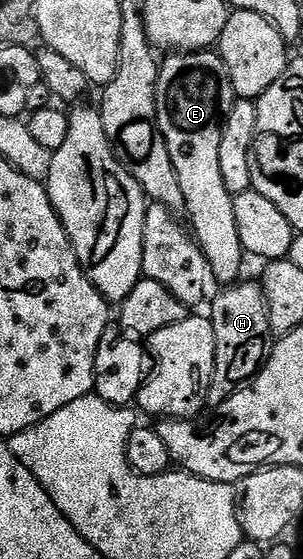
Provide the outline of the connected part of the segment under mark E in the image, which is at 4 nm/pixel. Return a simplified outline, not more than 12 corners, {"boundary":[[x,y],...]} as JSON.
{"boundary":[[213,49],[157,73],[157,128],[209,274],[247,253],[219,169],[235,102]]}

